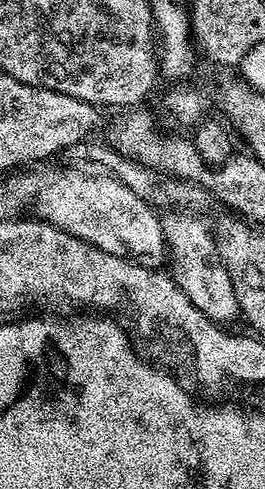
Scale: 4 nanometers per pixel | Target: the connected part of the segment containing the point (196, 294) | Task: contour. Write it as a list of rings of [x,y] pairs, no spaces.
[[[171,209],[166,216],[162,216],[163,237],[166,246],[171,251],[171,267],[169,274],[180,289],[209,317],[214,323],[231,325],[236,318],[240,318],[241,312],[237,293],[233,293],[233,281],[229,281],[229,273],[217,253],[215,237],[210,226],[207,227],[197,218],[190,215],[187,209]]]

